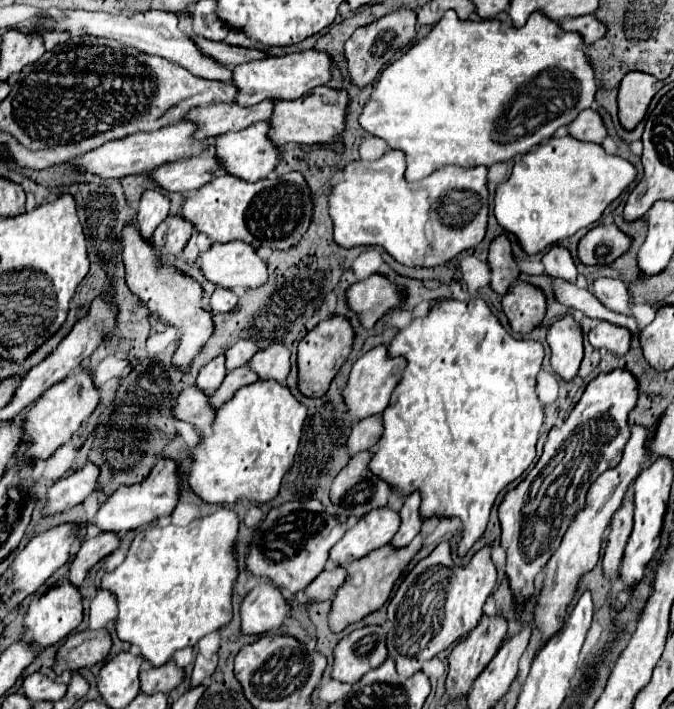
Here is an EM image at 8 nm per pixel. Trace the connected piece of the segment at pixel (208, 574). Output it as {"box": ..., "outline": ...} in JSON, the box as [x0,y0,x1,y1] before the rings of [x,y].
{"box":[99,507,239,667],"outline":[[[221,507],[211,515],[191,521],[187,527],[157,527],[149,525],[133,539],[125,561],[113,571],[105,573],[99,589],[109,591],[117,599],[117,637],[125,643],[139,647],[141,657],[159,667],[171,659],[171,655],[183,647],[193,647],[203,635],[213,633],[231,621],[231,585],[237,579],[237,561],[233,553],[233,541],[239,531],[237,515]]]}

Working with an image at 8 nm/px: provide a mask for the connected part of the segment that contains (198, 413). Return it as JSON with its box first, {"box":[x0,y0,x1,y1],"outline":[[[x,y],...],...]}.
{"box":[173,387,213,431],"outline":[[[187,387],[179,393],[173,409],[173,417],[191,423],[195,429],[203,431],[213,423],[213,409],[209,407],[209,397],[197,387]]]}

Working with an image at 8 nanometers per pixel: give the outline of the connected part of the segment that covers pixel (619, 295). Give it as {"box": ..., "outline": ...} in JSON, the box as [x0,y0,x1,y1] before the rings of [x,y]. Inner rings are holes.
{"box":[593,277,631,315],"outline":[[[597,277],[593,281],[593,295],[599,297],[599,301],[617,313],[629,313],[631,315],[631,301],[629,301],[629,287],[617,279],[617,277]]]}

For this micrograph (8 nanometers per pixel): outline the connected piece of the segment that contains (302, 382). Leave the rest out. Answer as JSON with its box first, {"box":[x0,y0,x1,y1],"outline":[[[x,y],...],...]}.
{"box":[297,317,353,397],"outline":[[[331,317],[327,321],[321,321],[313,331],[309,331],[297,347],[297,387],[305,397],[321,397],[329,389],[335,373],[345,363],[347,355],[351,353],[353,343],[353,327],[345,317]]]}

